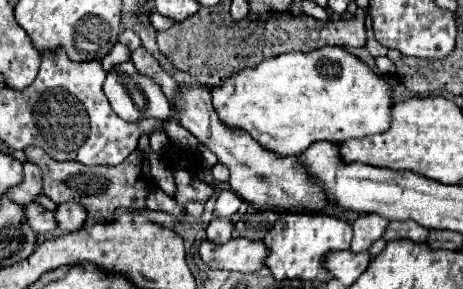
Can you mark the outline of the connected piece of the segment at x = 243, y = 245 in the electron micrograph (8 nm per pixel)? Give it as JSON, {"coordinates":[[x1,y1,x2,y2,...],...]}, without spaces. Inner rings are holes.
{"coordinates":[[248,238,228,240,222,246,204,240,198,248,202,262,212,270,236,270,236,272,258,272,262,260,266,258,264,242,254,242]]}

